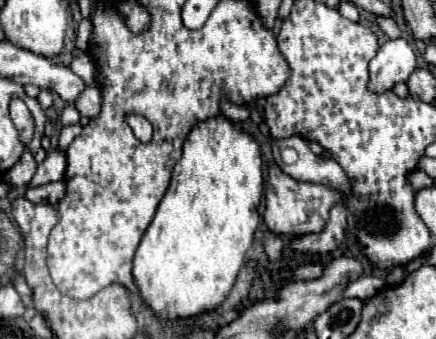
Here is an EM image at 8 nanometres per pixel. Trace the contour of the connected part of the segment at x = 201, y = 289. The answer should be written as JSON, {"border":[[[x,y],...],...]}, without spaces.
{"border":[[[216,116],[190,132],[172,182],[134,254],[134,284],[158,320],[198,318],[228,298],[254,240],[262,182],[258,144],[232,120]]]}

